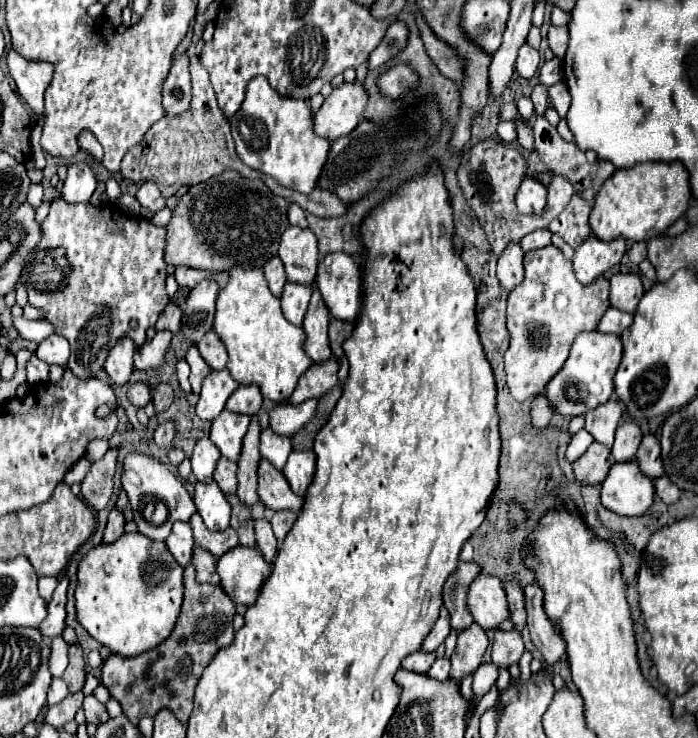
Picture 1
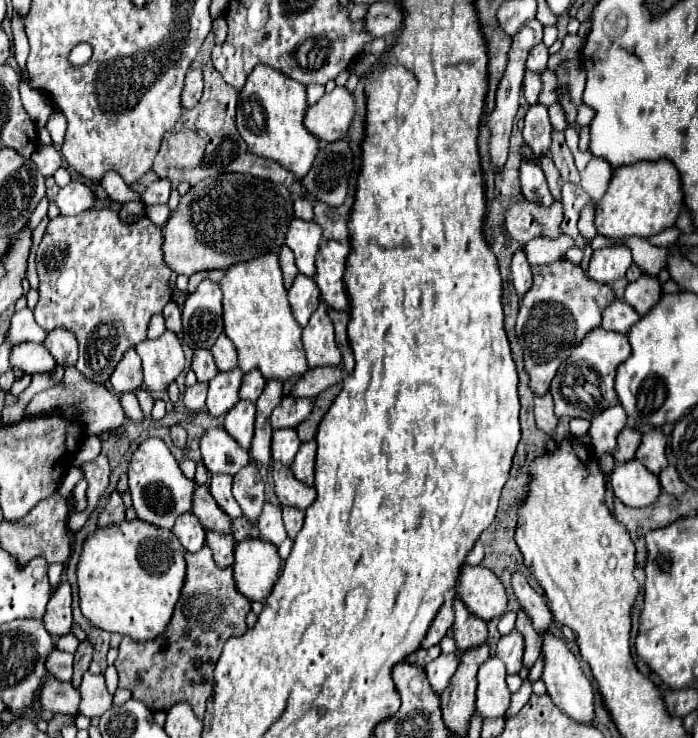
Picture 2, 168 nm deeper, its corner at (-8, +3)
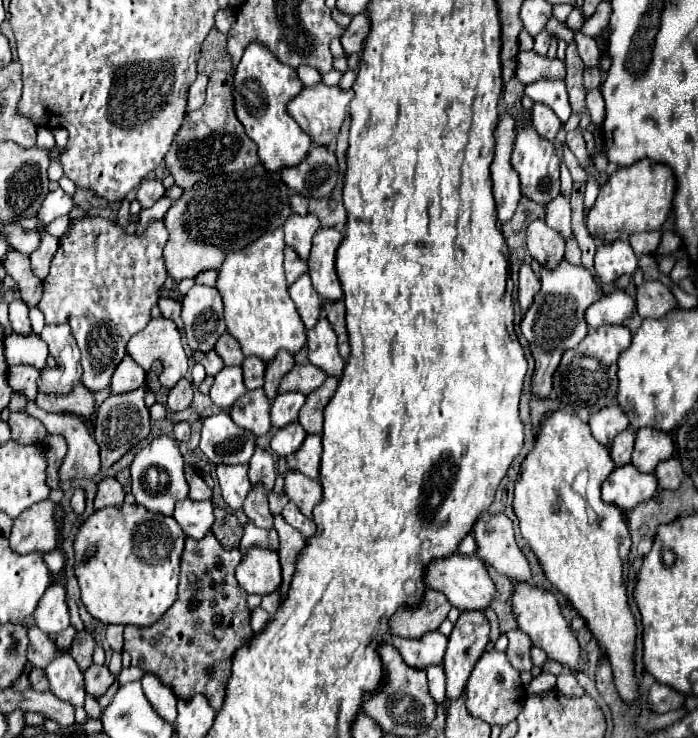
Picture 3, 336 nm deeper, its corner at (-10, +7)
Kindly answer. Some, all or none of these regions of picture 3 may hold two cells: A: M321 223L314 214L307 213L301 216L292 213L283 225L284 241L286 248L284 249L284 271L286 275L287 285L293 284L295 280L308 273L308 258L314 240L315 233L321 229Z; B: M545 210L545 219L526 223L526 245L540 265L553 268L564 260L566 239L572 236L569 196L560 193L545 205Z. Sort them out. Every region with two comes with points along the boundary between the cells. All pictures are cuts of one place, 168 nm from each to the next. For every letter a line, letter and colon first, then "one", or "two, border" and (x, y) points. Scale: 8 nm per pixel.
A: two, border (286, 246), (288, 245), (301, 258), (307, 261)
B: two, border (544, 219), (549, 226), (556, 229), (565, 239)

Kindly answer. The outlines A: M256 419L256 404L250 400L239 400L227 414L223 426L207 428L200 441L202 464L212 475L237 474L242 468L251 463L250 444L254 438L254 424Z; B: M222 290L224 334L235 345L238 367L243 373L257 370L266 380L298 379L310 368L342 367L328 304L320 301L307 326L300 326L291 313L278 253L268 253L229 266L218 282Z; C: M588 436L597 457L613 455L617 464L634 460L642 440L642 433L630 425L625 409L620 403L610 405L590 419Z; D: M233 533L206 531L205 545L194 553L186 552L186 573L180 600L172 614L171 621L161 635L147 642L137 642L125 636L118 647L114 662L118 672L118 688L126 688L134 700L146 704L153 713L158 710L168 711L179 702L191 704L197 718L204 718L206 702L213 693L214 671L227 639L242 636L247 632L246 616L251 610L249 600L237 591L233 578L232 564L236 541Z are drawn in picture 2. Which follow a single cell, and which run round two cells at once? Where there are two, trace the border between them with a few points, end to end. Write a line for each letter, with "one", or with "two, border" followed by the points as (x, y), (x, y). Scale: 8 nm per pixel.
A: two, border (223, 426), (234, 438), (247, 450)
B: two, border (302, 327), (301, 340), (308, 368)
C: two, border (629, 425), (617, 436), (612, 454)
D: two, border (205, 545), (211, 550), (212, 558), (218, 566), (231, 567)

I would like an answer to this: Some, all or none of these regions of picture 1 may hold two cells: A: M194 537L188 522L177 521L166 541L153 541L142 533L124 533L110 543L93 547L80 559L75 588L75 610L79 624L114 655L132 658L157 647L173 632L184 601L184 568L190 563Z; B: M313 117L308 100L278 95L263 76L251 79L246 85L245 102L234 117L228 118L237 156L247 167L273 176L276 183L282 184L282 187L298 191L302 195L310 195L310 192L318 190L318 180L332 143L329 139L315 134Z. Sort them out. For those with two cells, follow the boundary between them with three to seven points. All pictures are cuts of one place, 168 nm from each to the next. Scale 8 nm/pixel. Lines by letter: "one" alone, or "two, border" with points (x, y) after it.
A: two, border (164, 541), (170, 554), (184, 567)
B: one

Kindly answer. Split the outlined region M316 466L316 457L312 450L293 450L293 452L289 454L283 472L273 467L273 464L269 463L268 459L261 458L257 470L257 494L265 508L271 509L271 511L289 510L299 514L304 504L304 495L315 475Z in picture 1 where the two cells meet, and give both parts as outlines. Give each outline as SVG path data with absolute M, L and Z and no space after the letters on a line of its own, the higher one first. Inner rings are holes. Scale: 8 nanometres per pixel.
M296 451L289 454L283 469L289 486L296 495L304 497L310 483L312 483L317 466L314 451Z
M268 459L259 460L257 494L265 508L271 511L289 510L301 512L304 497L292 491L283 472L278 471Z

